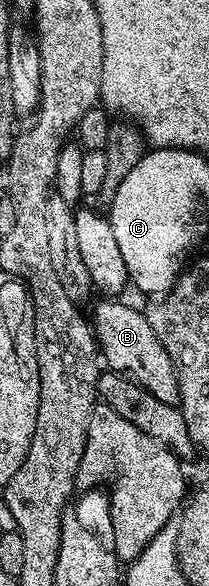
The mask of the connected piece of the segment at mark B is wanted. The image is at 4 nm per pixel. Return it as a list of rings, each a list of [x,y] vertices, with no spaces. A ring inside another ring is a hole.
[[[98,300],[95,301],[94,318],[92,314],[92,329],[94,341],[98,343],[101,357],[111,371],[130,378],[136,384],[140,384],[156,400],[163,404],[178,406],[182,401],[180,396],[180,384],[178,373],[156,332],[152,332],[152,324],[148,324],[145,313],[134,306],[125,306],[122,300]]]

